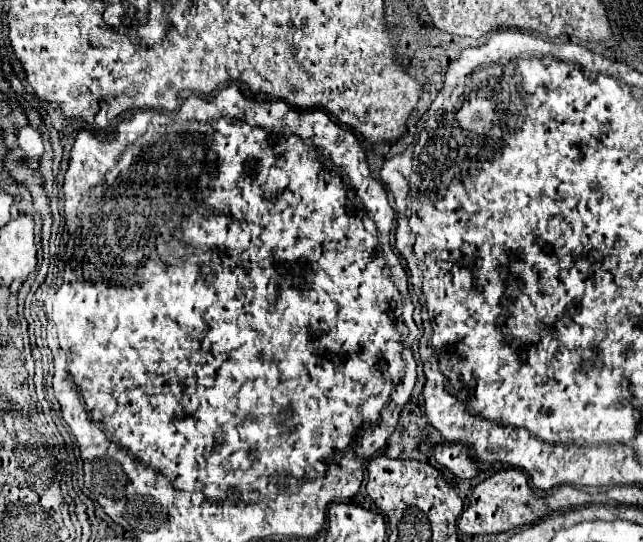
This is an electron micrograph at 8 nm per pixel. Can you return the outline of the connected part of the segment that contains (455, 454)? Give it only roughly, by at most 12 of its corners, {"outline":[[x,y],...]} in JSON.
{"outline":[[437,444],[435,458],[459,478],[479,470],[465,444]]}

